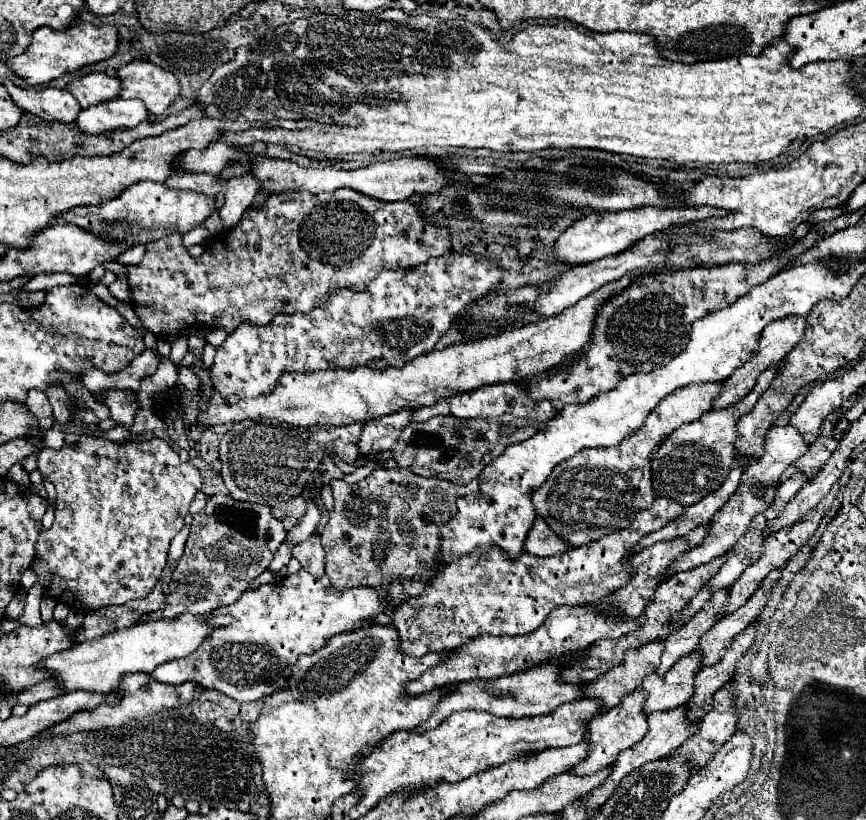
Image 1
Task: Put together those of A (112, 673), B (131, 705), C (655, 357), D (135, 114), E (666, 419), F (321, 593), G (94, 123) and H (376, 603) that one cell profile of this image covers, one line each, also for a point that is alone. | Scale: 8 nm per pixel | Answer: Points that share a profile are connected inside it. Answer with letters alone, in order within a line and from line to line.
A
B
C
D G
E
F H

